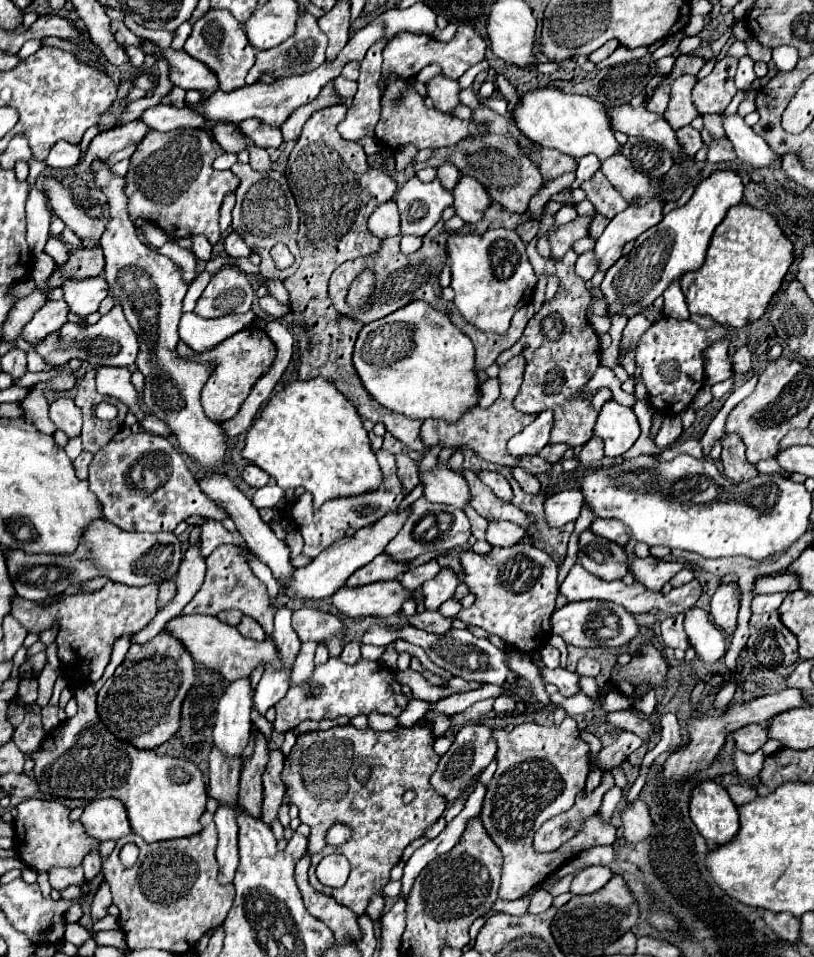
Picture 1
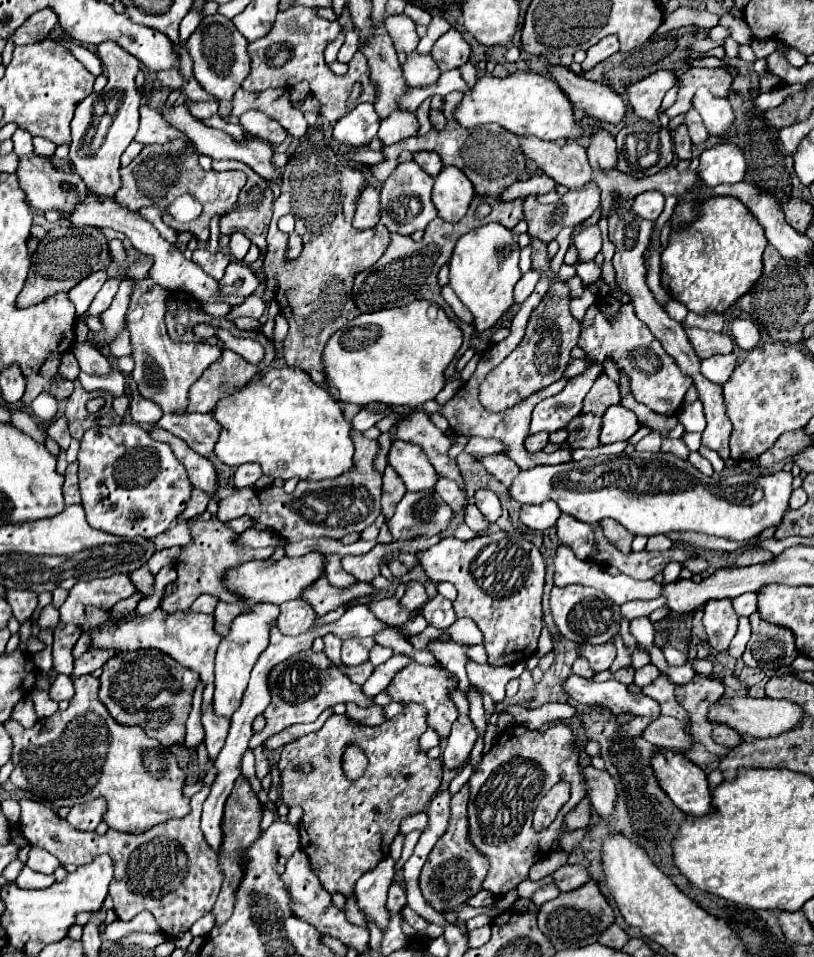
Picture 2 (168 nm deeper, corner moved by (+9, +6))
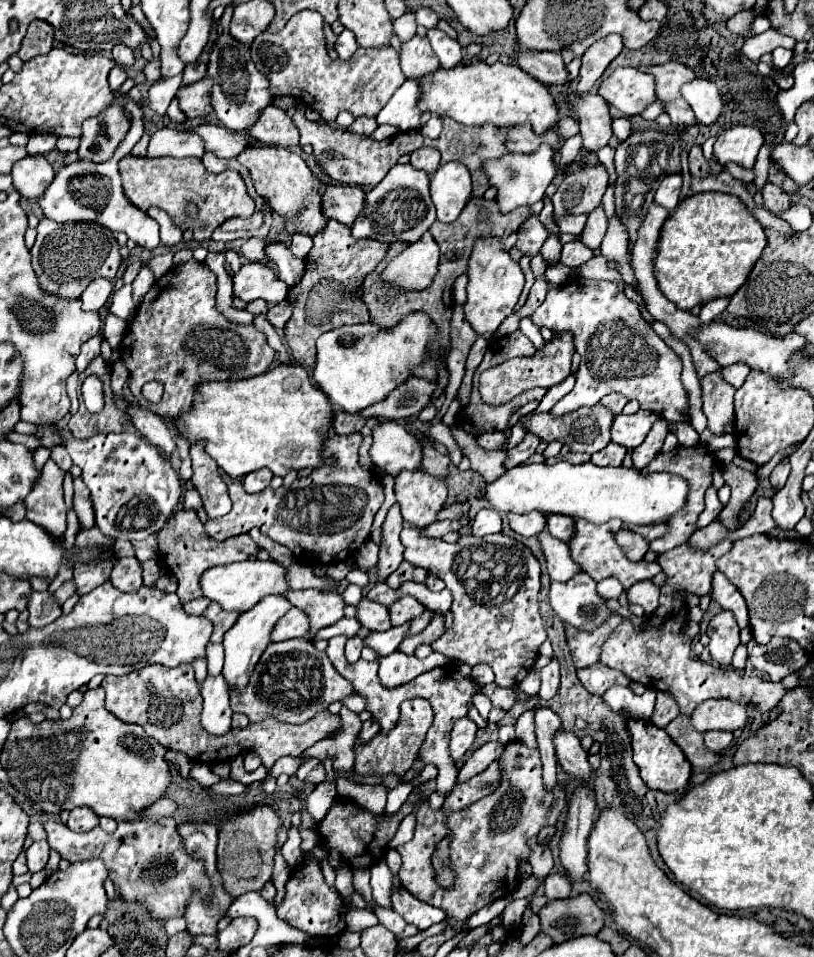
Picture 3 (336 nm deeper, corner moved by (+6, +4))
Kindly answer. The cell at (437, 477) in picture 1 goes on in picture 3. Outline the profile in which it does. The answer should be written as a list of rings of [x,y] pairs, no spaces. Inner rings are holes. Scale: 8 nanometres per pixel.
[[[395,420],[379,422],[373,428],[373,444],[369,456],[375,466],[397,476],[401,470],[421,468],[421,444]]]

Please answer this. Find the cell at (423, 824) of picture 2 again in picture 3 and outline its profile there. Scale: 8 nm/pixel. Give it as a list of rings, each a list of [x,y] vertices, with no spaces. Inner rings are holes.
[[[409,814],[409,816],[405,816],[405,818],[401,820],[401,824],[399,824],[399,828],[397,828],[397,834],[395,834],[393,840],[389,842],[389,848],[397,848],[399,844],[407,842],[407,840],[413,836],[413,828],[415,828],[415,816]]]

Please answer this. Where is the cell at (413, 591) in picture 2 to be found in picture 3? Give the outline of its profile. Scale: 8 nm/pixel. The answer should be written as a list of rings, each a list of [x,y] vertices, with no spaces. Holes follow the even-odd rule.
[[[401,596],[399,600],[395,600],[389,606],[389,616],[391,616],[393,626],[401,626],[401,624],[421,616],[423,612],[425,612],[425,606],[421,602],[417,602],[413,596]]]

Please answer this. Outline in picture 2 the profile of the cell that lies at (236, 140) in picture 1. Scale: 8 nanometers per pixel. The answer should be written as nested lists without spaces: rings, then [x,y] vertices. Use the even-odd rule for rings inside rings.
[[[190,102],[188,108],[190,108],[192,114],[194,114],[196,118],[200,118],[200,120],[210,118],[212,114],[218,112],[218,104],[216,104],[216,102]]]

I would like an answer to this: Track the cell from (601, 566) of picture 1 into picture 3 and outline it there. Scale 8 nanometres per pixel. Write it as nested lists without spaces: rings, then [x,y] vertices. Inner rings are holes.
[[[547,516],[547,528],[549,528],[549,534],[567,542],[571,536],[573,536],[573,530],[575,530],[575,520],[571,520],[571,516]]]

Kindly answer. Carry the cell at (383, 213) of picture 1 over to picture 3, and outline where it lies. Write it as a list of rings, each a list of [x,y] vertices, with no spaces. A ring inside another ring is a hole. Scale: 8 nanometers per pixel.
[[[329,186],[321,196],[321,212],[349,226],[363,210],[365,192],[359,186]]]

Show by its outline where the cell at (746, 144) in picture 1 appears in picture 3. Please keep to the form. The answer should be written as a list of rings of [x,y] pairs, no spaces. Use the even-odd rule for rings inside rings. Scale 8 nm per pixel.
[[[697,76],[695,80],[683,84],[681,98],[687,100],[691,110],[695,112],[697,122],[707,126],[713,124],[723,110],[723,100],[717,86],[703,76]]]

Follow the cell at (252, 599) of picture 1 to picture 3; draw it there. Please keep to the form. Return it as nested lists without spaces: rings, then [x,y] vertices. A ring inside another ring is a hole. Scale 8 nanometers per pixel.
[[[177,510],[177,512],[173,512],[171,518],[167,520],[167,524],[159,530],[157,544],[159,544],[159,556],[163,556],[165,564],[169,566],[169,570],[177,578],[177,584],[179,584],[177,586],[177,596],[181,598],[181,602],[189,602],[189,600],[201,596],[199,578],[207,568],[217,566],[217,564],[231,564],[231,562],[249,560],[259,550],[249,534],[233,536],[233,538],[227,538],[223,542],[211,540],[205,534],[203,524],[201,524],[201,520],[197,518],[197,514],[193,510]]]

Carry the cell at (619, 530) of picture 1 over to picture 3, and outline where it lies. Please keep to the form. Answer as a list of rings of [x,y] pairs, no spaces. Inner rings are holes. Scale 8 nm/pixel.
[[[621,528],[621,530],[617,532],[615,540],[617,540],[617,544],[621,546],[621,550],[625,552],[625,556],[627,556],[629,560],[633,560],[633,562],[643,560],[645,552],[649,550],[647,540],[645,540],[643,536],[639,536],[639,534],[627,530],[627,528]]]

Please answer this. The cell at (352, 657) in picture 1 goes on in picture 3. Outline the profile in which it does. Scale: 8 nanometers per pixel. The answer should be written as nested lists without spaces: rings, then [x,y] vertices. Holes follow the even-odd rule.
[[[353,636],[347,640],[347,646],[345,646],[345,658],[349,662],[357,662],[359,656],[361,656],[361,650],[363,650],[363,640],[359,636]]]

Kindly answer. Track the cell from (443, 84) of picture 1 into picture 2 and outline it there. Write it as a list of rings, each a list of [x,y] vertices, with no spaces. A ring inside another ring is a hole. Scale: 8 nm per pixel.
[[[412,52],[406,58],[406,64],[402,66],[402,70],[404,70],[404,78],[406,78],[408,86],[414,86],[414,88],[430,86],[440,76],[440,68],[432,60],[432,56],[430,54],[424,56],[424,54],[418,54],[418,52]]]

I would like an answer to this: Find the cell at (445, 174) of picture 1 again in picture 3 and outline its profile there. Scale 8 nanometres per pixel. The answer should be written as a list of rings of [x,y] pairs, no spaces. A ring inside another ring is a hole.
[[[419,148],[411,154],[411,166],[427,172],[429,176],[437,170],[439,166],[439,150],[435,148]]]

